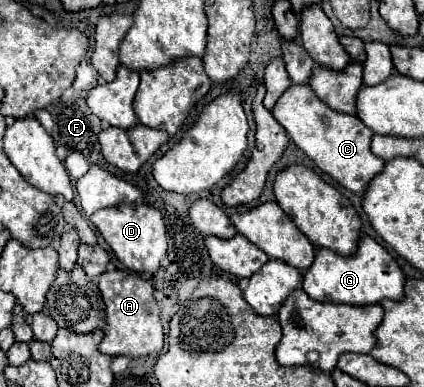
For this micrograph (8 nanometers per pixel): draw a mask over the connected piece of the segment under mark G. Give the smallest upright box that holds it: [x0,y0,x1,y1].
[302,235,404,305]

